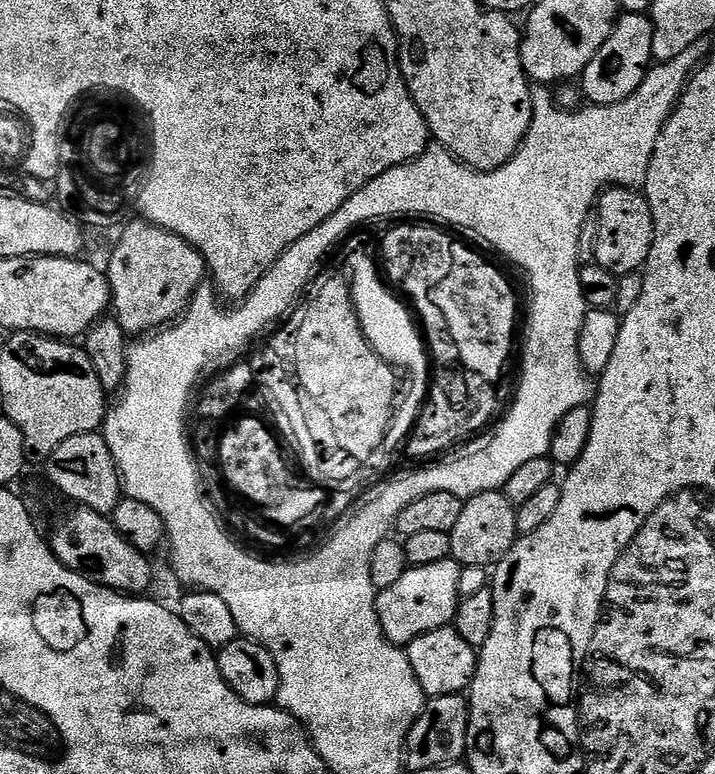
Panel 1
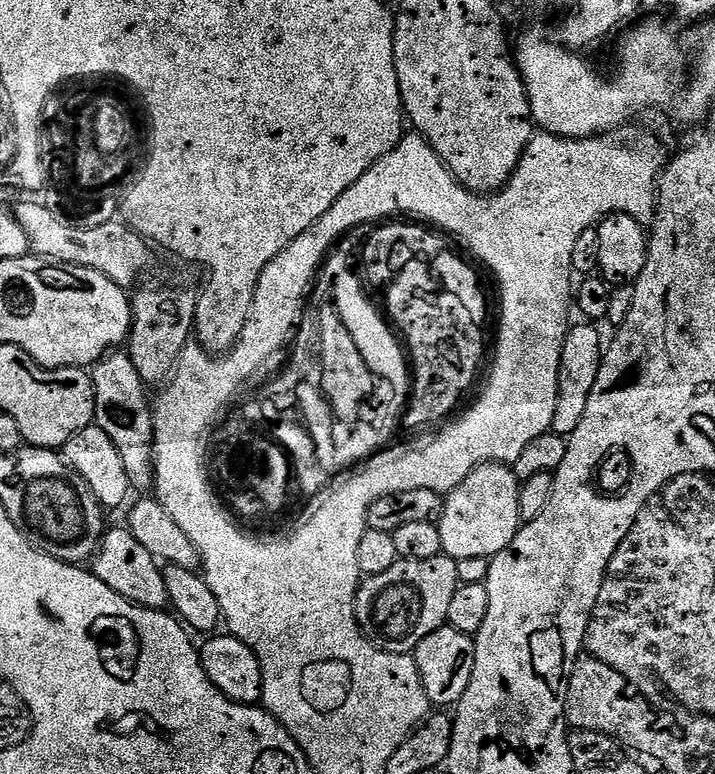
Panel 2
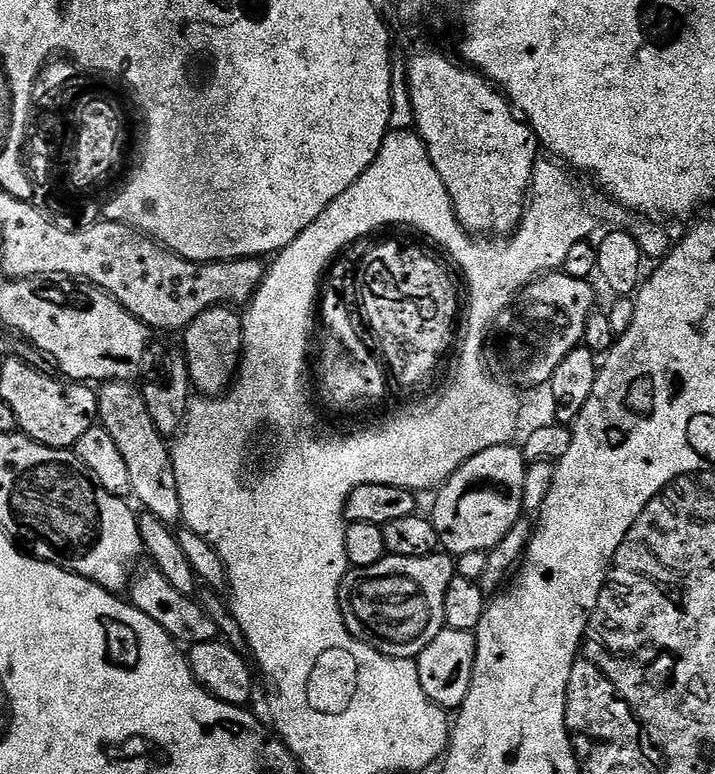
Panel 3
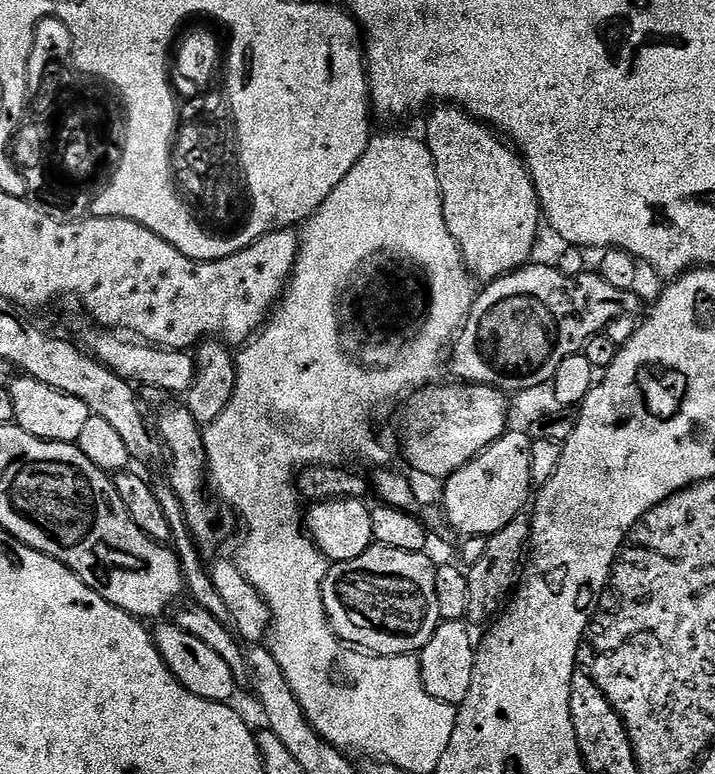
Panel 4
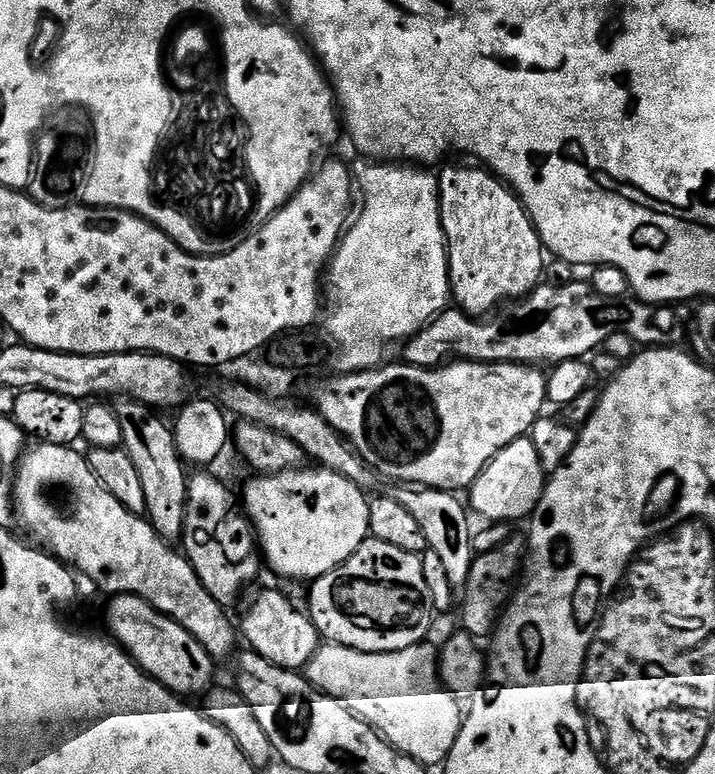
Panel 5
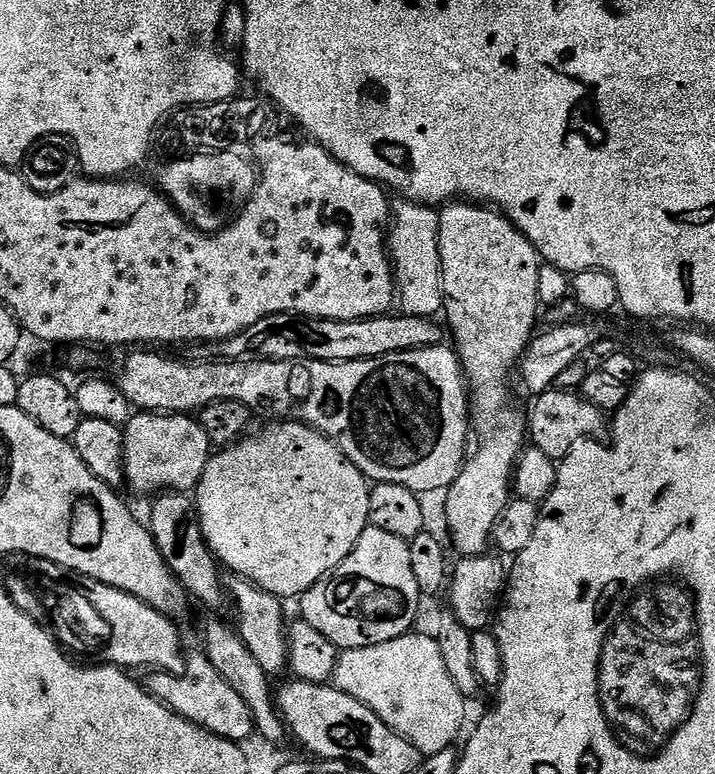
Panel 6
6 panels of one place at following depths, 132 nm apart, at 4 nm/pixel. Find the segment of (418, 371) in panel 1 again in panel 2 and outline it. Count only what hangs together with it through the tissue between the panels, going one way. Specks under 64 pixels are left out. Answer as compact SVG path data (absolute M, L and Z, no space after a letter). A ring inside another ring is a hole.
M339 250L333 251L326 262L333 279L332 300L345 326L350 330L357 342L364 358L375 379L382 381L389 391L396 396L403 396L411 389L411 373L405 347L399 337L391 330L385 315L368 300L369 293L361 280L348 268L348 260Z

